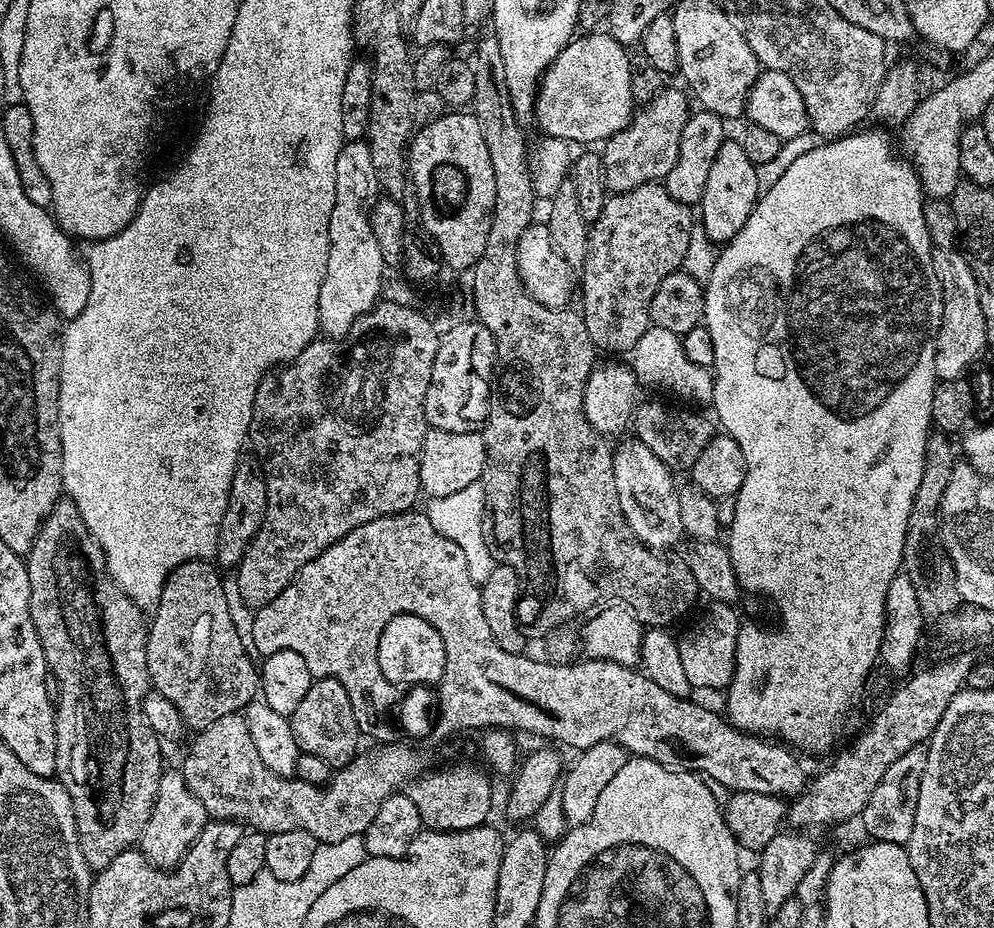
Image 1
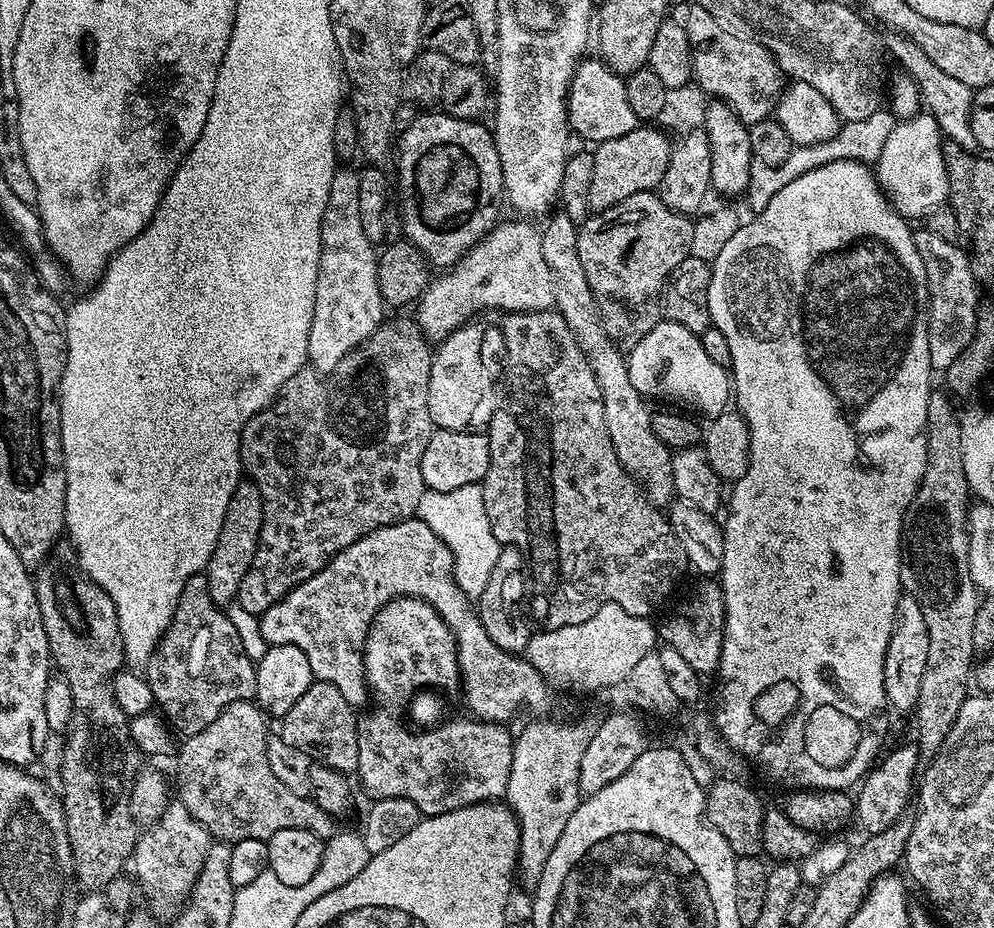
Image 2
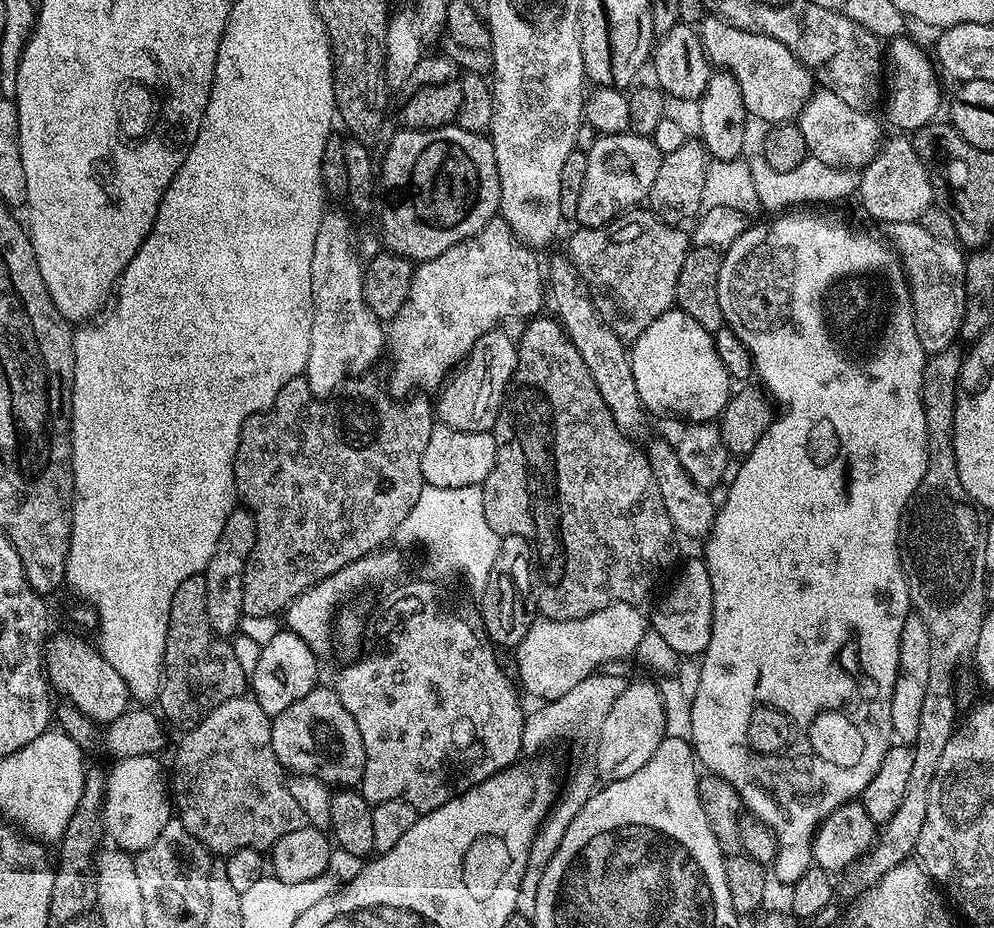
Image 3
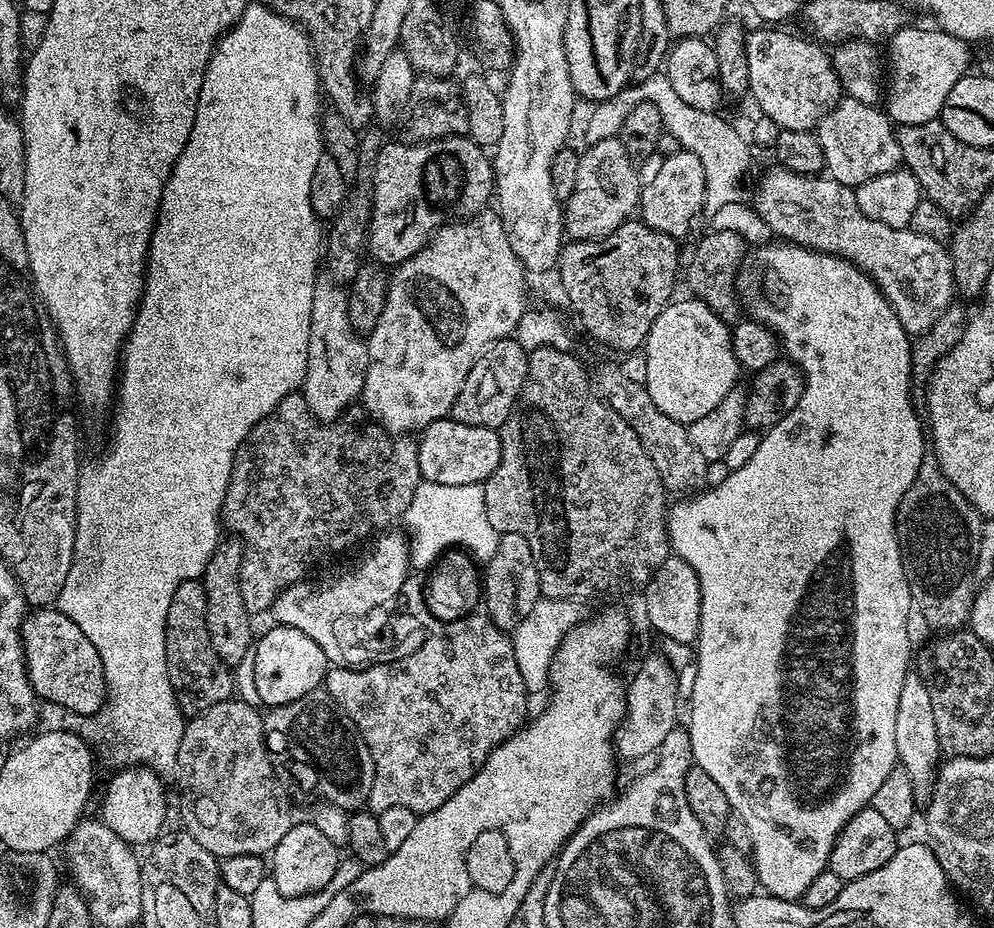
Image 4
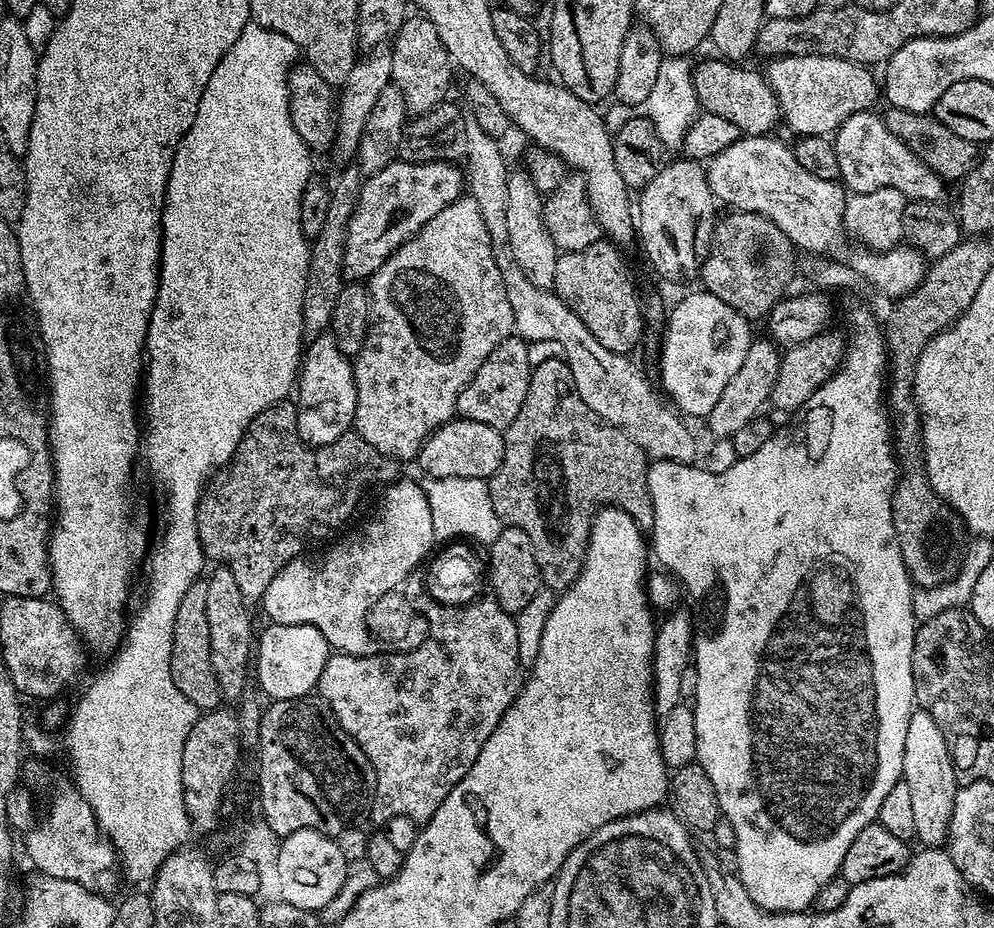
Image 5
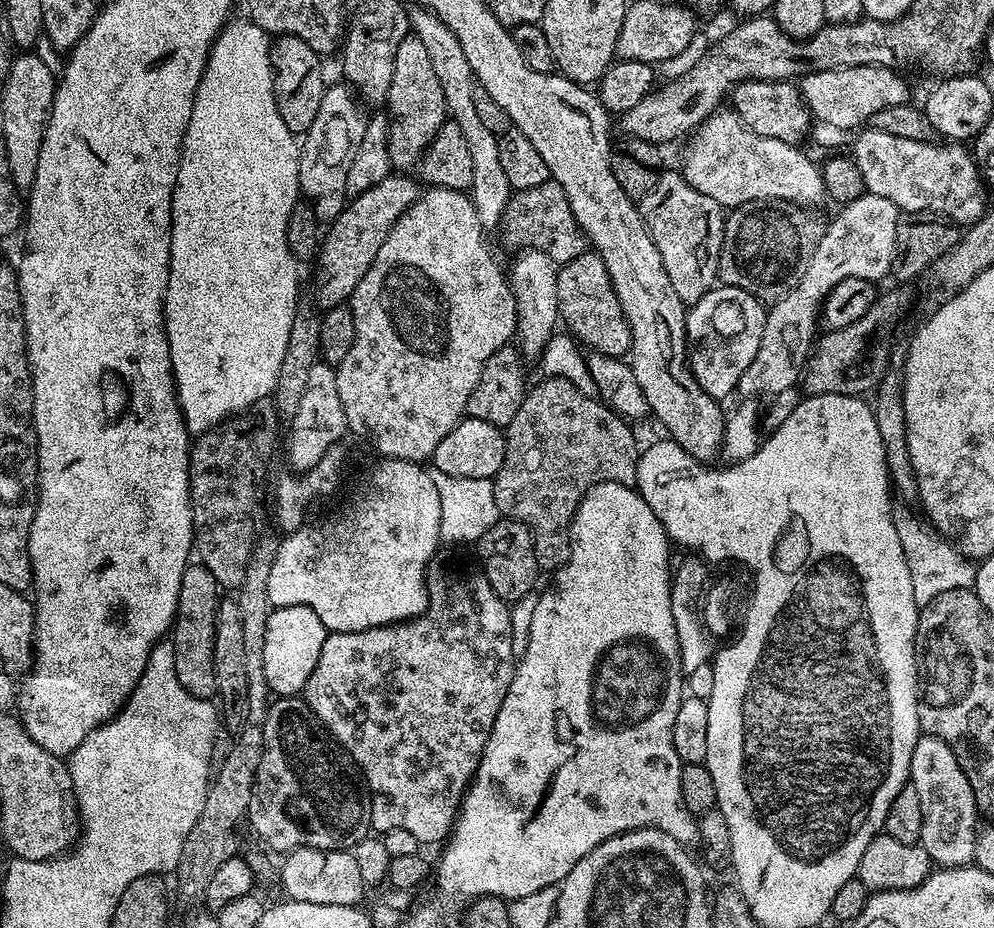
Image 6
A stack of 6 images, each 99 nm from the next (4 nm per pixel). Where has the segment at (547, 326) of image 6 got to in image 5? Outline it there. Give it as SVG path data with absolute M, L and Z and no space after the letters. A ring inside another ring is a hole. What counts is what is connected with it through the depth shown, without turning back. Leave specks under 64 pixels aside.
M509 171L506 190L506 231L510 234L510 250L514 250L514 262L522 266L522 274L526 274L526 278L530 278L534 286L551 289L558 249L546 230L543 214L542 194L534 187L527 172Z

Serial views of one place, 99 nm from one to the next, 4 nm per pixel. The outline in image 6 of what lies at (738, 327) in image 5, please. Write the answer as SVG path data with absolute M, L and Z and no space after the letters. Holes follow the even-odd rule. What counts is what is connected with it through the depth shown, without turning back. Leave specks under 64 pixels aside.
M725 284L712 288L687 309L686 359L692 376L708 396L723 400L735 393L737 382L761 346L766 316L763 301L740 287Z

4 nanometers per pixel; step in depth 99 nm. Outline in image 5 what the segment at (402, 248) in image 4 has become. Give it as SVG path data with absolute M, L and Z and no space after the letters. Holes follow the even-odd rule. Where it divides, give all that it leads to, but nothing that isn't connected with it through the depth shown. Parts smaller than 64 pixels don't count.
M397 158L382 170L378 170L378 174L367 177L363 181L360 197L357 198L357 204L349 220L348 232L345 235L344 276L349 281L367 281L376 273L378 266L382 266L382 262L386 262L386 258L390 258L394 250L402 247L410 237L418 234L418 230L422 230L422 226L426 226L426 222L430 222L430 218L438 214L438 210L446 210L450 202L465 195L465 173L461 169L459 172L456 168L459 167L455 163L446 160L415 161Z

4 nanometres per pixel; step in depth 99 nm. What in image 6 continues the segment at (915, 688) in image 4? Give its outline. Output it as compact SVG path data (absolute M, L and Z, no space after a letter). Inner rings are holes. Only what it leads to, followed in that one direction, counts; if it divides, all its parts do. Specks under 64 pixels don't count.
M921 735L914 746L910 783L918 790L922 802L922 834L920 845L932 860L942 868L963 868L973 863L976 854L978 809L974 790L954 754L954 750L937 736Z

